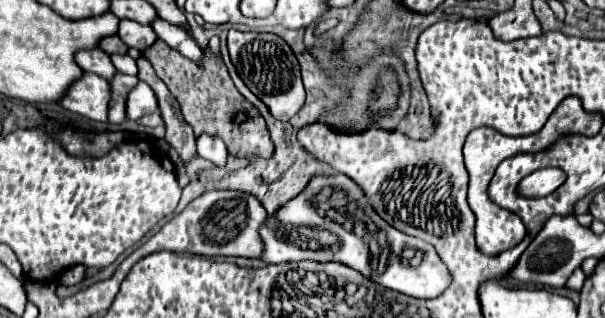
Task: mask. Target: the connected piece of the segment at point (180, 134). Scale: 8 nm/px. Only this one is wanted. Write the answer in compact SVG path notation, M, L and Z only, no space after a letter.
M143 57L143 59L137 61L137 65L139 65L139 79L145 81L155 91L155 95L159 99L161 117L163 117L165 127L167 127L165 141L179 153L183 163L189 163L197 155L195 137L193 137L191 125L185 123L185 119L181 117L179 103L175 103L175 97L171 95L167 85L157 77L155 69L151 67L151 63Z

